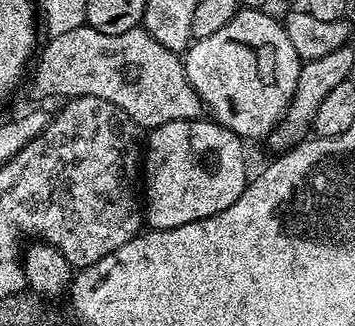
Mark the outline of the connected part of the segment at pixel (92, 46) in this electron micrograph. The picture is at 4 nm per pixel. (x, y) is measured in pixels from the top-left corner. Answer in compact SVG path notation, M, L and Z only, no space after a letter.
M85 23L47 39L48 46L39 50L30 73L34 96L106 99L114 107L122 107L136 125L148 131L171 121L201 116L202 102L186 75L181 54L162 47L144 28L122 31L122 35L102 35L102 31Z

